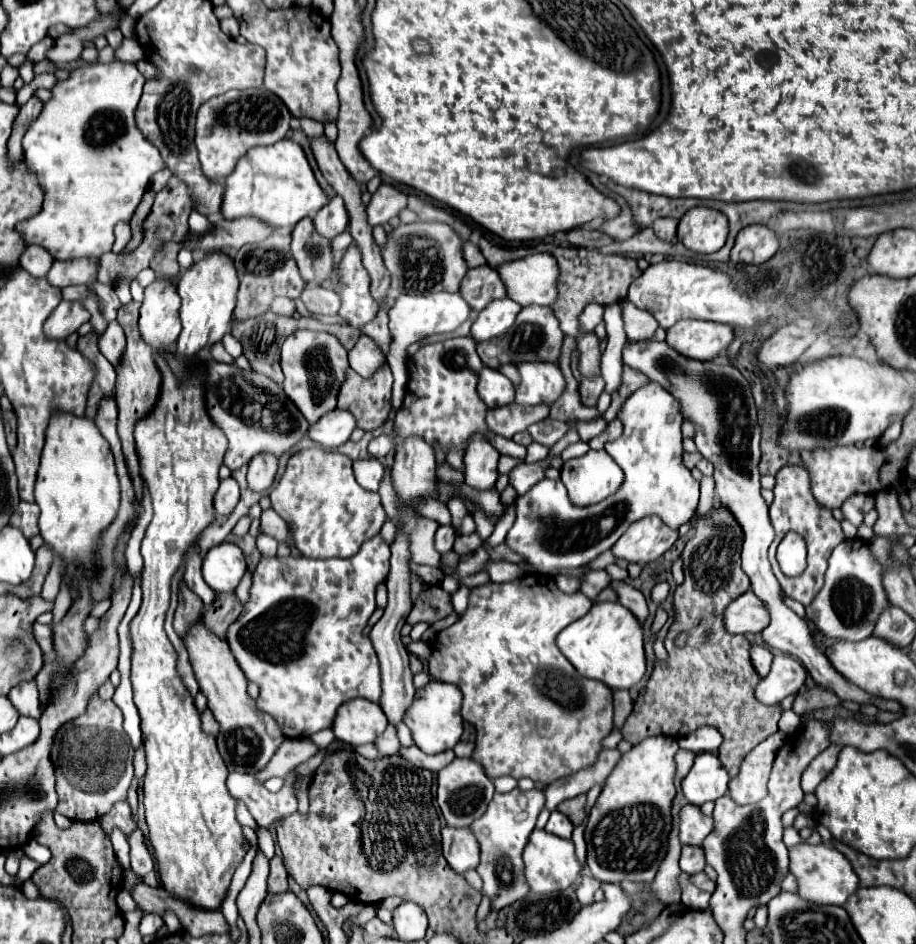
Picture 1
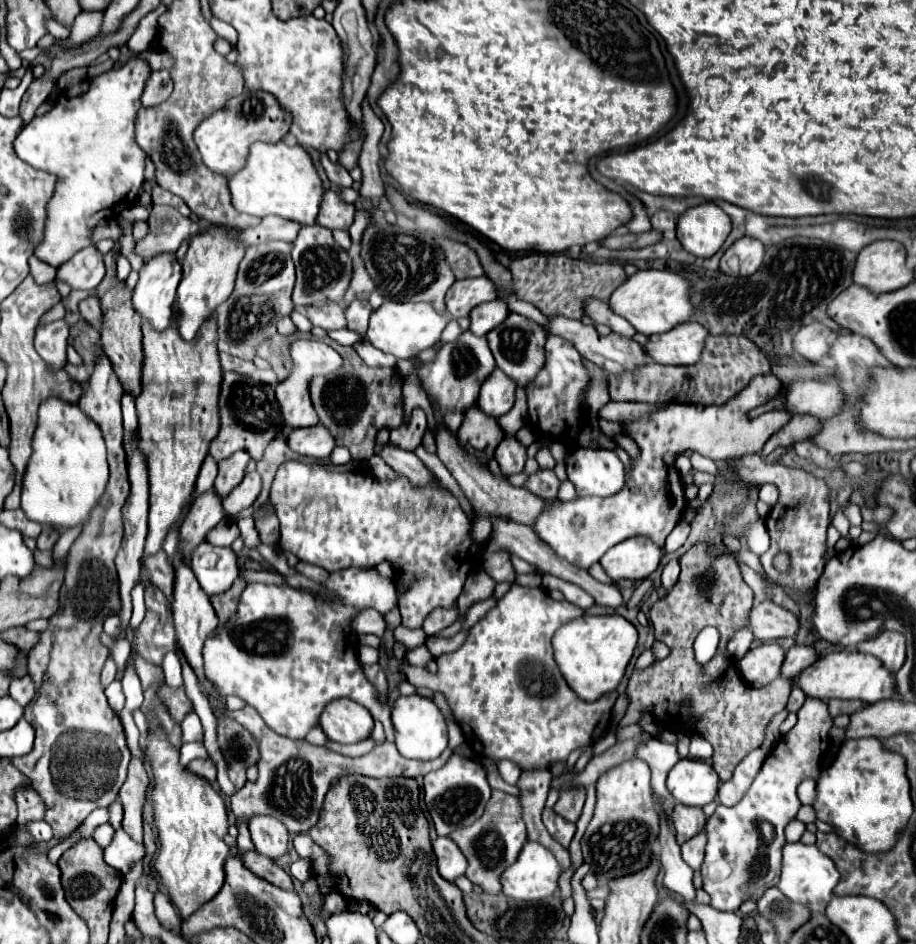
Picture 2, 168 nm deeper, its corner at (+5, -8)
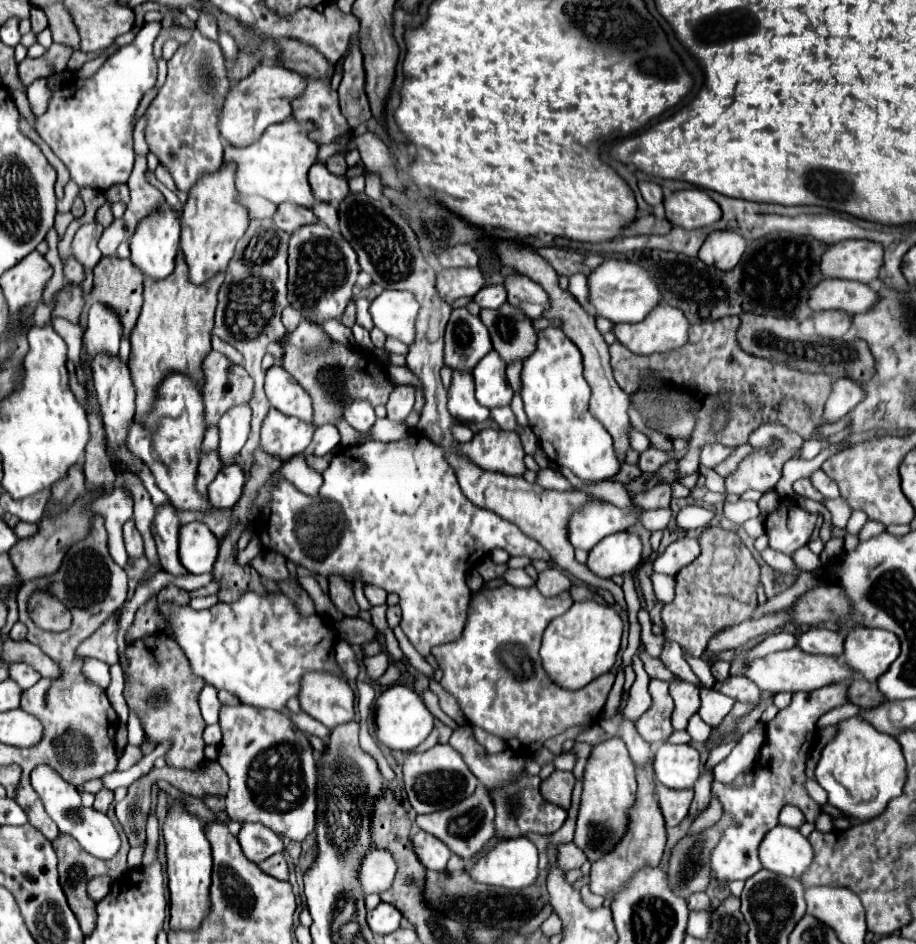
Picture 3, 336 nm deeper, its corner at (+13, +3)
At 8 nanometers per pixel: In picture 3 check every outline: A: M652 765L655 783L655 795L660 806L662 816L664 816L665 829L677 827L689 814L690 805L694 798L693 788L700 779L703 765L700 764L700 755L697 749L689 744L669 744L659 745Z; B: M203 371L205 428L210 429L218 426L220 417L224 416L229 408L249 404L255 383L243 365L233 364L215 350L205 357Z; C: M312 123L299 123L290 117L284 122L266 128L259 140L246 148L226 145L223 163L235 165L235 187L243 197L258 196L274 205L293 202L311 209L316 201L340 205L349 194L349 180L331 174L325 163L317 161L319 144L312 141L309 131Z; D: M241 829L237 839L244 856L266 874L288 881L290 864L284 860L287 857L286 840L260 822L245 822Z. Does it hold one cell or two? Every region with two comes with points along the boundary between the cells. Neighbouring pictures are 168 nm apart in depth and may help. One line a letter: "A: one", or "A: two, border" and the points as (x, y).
A: two, border (657, 783), (662, 783), (673, 789), (692, 789)
B: one
C: two, border (316, 160), (307, 171), (306, 177), (312, 195), (317, 200)
D: two, border (285, 854), (276, 852), (258, 864)

